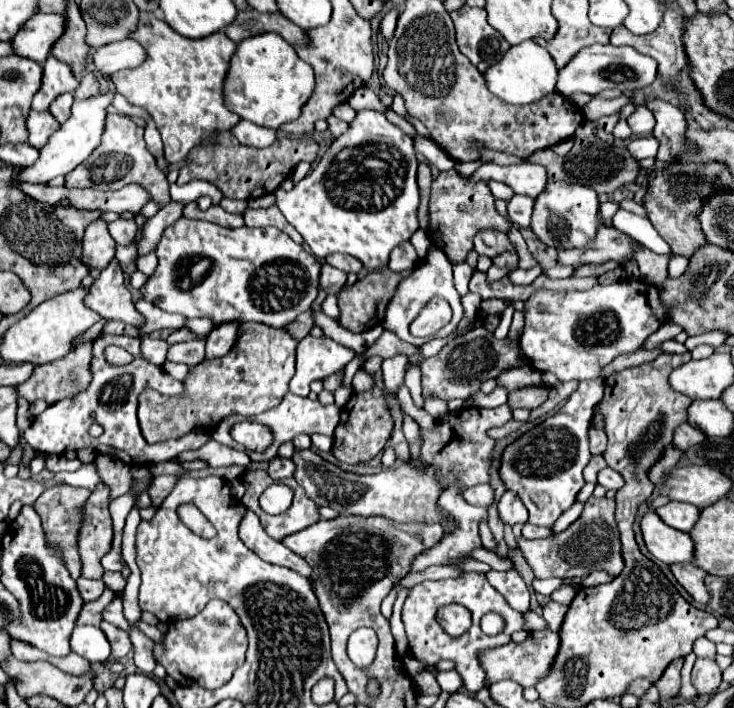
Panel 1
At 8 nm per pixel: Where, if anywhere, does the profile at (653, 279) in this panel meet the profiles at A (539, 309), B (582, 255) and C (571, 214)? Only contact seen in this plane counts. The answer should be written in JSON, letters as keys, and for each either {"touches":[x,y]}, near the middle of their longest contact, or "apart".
{"A":{"touches":[648,283]},"B":{"touches":[634,251]},"C":"apart"}

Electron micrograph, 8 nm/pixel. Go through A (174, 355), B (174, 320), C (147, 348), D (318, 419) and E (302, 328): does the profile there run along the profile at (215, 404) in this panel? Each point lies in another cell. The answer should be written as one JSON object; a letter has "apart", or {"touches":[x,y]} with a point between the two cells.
{"A":{"touches":[198,364]},"B":"apart","C":"apart","D":{"touches":[272,408]},"E":{"touches":[290,334]}}

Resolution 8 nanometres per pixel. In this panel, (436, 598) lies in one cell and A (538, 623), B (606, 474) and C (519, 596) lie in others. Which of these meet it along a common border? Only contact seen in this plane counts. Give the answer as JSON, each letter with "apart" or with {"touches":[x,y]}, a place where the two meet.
{"A":{"touches":[525,620]},"B":"apart","C":{"touches":[502,594]}}

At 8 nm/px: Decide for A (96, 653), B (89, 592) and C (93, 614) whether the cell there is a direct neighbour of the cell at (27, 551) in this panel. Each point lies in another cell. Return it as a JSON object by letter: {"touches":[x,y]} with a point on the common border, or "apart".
{"A":{"touches":[69,638]},"B":{"touches":[79,592]},"C":{"touches":[79,613]}}

